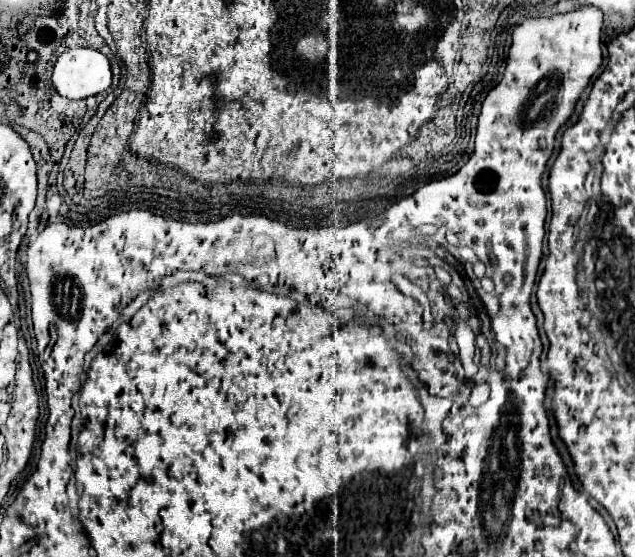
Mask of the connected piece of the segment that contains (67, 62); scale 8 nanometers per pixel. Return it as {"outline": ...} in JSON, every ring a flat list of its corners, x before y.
{"outline":[[73,47,55,61,51,83,65,99,87,99,109,89,111,63,101,51]]}

